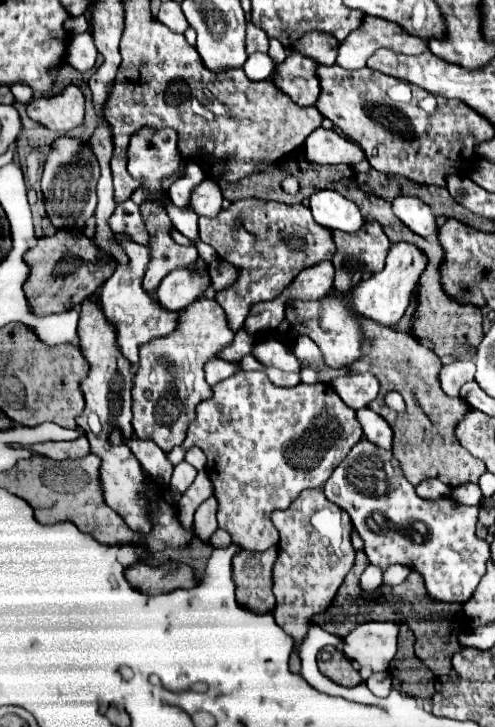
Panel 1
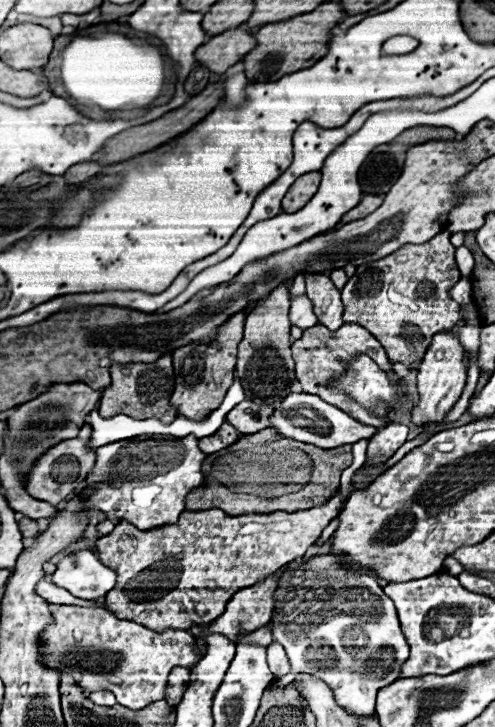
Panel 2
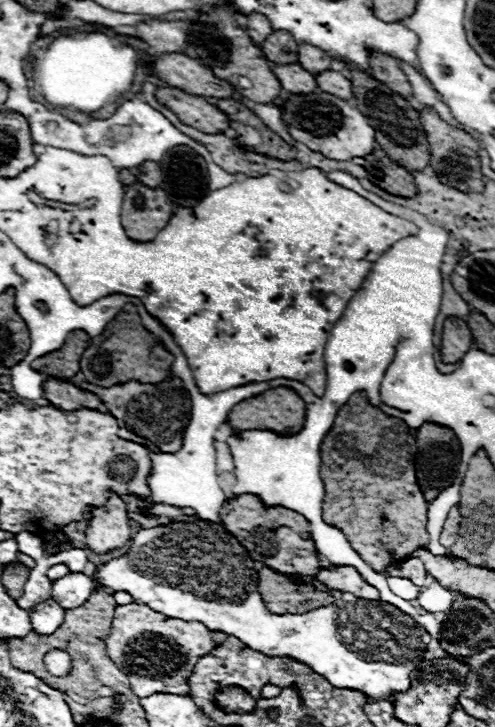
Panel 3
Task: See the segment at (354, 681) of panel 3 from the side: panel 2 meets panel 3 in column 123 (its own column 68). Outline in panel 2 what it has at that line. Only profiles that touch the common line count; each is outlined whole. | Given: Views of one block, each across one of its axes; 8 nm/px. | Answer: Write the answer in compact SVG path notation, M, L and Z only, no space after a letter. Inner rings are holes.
M80 550L66 556L50 576L52 584L66 588L82 600L98 600L116 584L116 572L104 566L92 550Z

